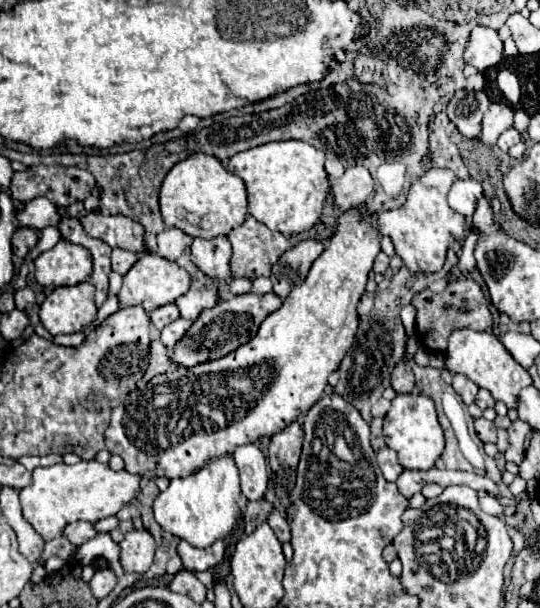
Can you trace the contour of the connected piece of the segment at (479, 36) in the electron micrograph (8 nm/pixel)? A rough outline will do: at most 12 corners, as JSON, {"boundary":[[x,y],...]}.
{"boundary":[[476,26],[464,50],[480,72],[504,58],[496,30]]}

